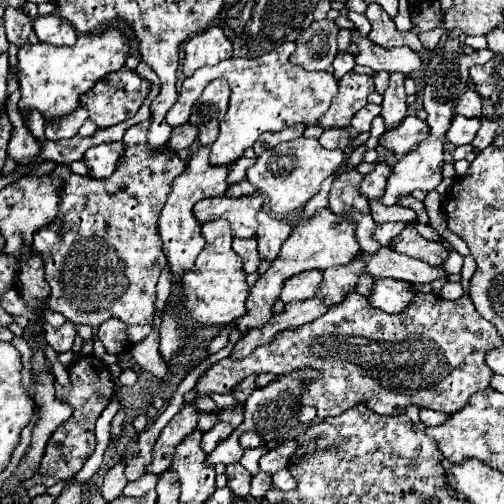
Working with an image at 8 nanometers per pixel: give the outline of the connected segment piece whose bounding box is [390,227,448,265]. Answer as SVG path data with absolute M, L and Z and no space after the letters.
M406 227L400 235L396 235L390 247L408 257L428 261L428 265L442 265L444 257L448 257L448 251L444 249L442 243L424 239L420 233L416 233L414 227Z

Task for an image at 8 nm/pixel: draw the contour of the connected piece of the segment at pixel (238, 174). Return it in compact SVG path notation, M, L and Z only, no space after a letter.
M240 157L236 163L234 163L234 167L232 167L232 171L230 171L230 175L228 175L228 183L230 185L234 185L234 183L238 183L238 181L242 181L244 177L246 177L246 169L254 163L256 159L248 159L248 157Z

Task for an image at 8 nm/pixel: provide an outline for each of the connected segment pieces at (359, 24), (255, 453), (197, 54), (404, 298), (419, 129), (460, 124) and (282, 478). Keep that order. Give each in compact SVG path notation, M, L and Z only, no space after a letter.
M349 11L348 18L350 18L350 20L355 24L356 30L361 35L364 35L365 37L368 36L368 33L371 30L371 25L364 14Z
M266 446L246 450L240 460L241 465L248 470L252 476L260 472L259 459L268 452Z
M210 27L202 33L196 33L192 39L186 41L184 47L184 75L192 77L198 67L216 65L222 59L230 59L232 51L232 43L220 27Z
M378 279L374 281L374 289L368 301L386 313L400 313L404 311L404 307L408 307L412 297L414 297L414 289L410 283Z
M408 115L396 129L388 129L378 139L378 145L382 145L386 151L394 155L406 155L412 149L416 149L422 139L426 139L426 133L426 121L420 121L416 115Z
M456 115L446 137L454 147L460 147L464 143L470 143L478 129L480 129L480 119L466 119L462 115Z
M286 469L276 471L276 473L272 475L272 483L274 483L274 487L278 487L278 489L282 489L282 491L292 491L292 489L294 489L294 479L290 477L290 473L288 473Z

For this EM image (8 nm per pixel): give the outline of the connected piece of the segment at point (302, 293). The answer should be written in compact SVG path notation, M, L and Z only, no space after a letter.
M304 271L304 273L298 273L294 277L290 277L284 287L282 287L282 301L284 303L290 303L290 301L304 301L304 299L312 299L320 287L320 281L322 281L322 271Z

